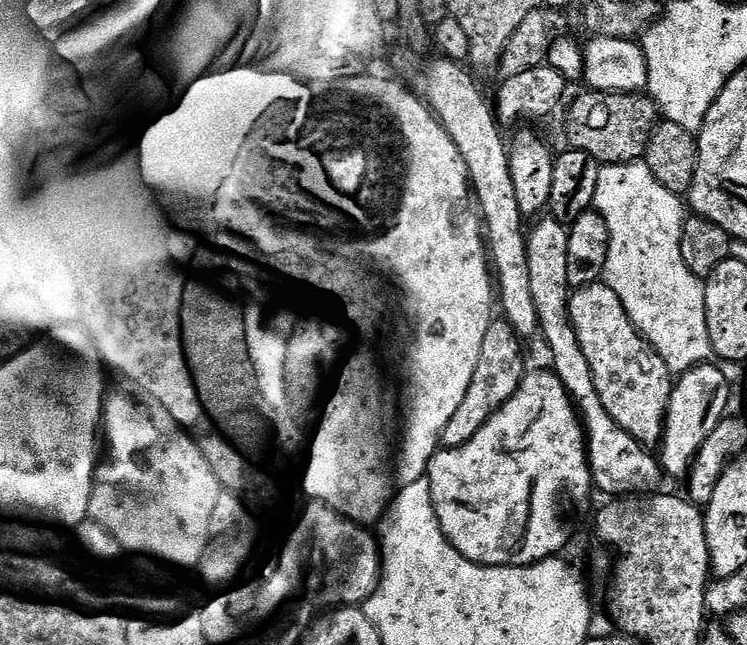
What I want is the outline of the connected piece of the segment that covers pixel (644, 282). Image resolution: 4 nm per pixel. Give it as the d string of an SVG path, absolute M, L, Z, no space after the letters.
M643 162L634 164L607 165L606 205L614 219L620 223L620 236L624 245L619 245L618 255L611 265L610 283L612 289L622 298L622 304L630 314L637 328L652 343L656 353L668 363L673 374L691 372L693 368L707 364L713 359L712 334L708 329L708 294L701 277L692 273L689 257L686 255L686 224L684 228L684 204L664 185L651 167Z

